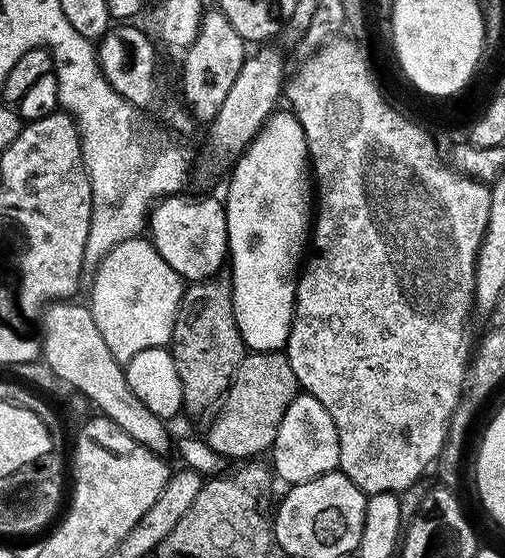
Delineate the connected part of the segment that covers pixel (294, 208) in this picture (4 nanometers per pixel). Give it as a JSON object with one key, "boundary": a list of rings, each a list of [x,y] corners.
{"boundary":[[[288,109],[274,112],[251,144],[241,154],[237,165],[228,175],[229,191],[223,194],[227,236],[229,237],[228,261],[233,262],[233,307],[239,332],[250,351],[284,351],[285,341],[293,323],[293,305],[297,295],[297,280],[307,239],[311,234],[311,219],[315,214],[315,186],[311,181],[311,163],[307,136],[299,120]]]}

